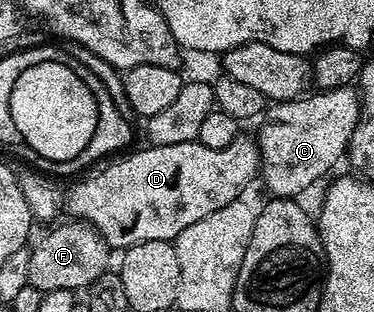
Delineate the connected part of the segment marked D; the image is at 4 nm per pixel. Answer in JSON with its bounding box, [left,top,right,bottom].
[64,135,260,251]

